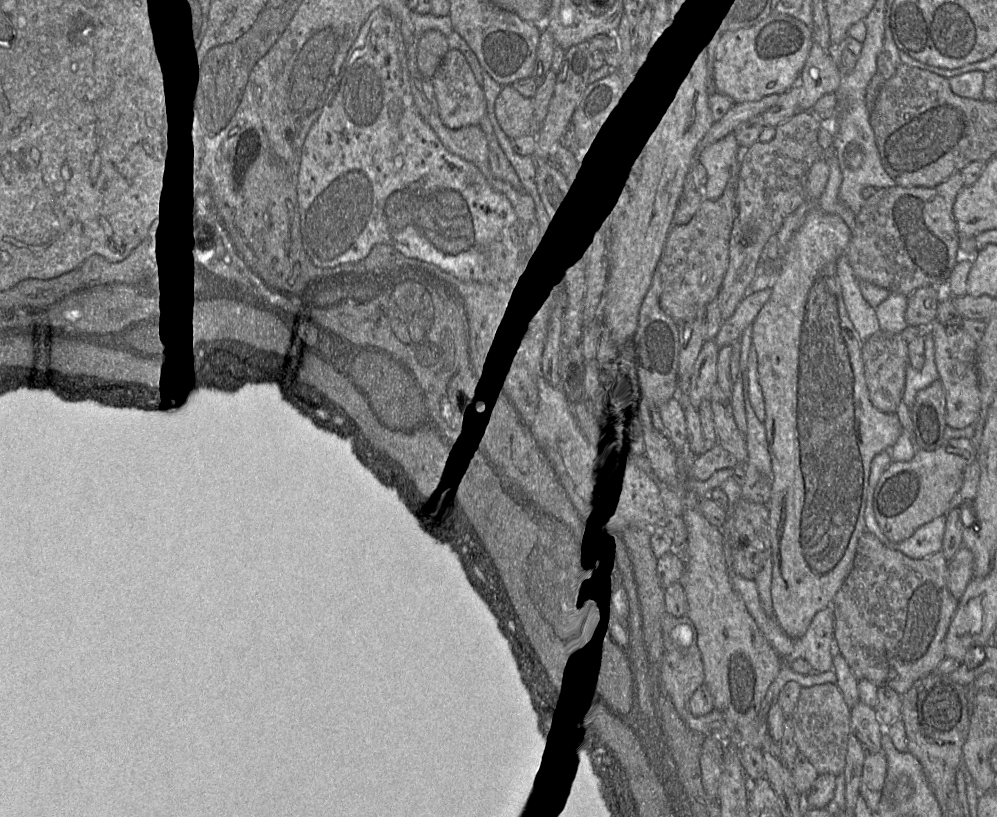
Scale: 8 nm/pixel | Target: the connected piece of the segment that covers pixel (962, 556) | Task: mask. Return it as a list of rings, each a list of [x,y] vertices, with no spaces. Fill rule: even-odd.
[[[962,546],[949,561],[948,588],[951,594],[960,600],[974,577],[974,556],[965,546]]]

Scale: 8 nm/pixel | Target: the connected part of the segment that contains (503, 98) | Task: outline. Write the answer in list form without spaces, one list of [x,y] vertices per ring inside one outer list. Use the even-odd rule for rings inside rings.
[[[503,86],[496,102],[497,120],[510,138],[536,135],[539,129],[534,119],[532,98],[522,96],[513,86]]]

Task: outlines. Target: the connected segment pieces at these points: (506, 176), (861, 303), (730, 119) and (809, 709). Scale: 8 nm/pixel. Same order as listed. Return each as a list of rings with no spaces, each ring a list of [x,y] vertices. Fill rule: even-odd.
[[[487,114],[482,118],[480,127],[485,132],[488,140],[489,161],[493,175],[496,178],[509,183],[514,189],[520,192],[526,192],[514,168],[501,149],[495,136],[493,125]]]
[[[846,254],[836,264],[837,277],[849,319],[861,343],[880,331],[876,311],[861,295],[858,282]]]
[[[770,95],[759,101],[744,102],[734,104],[726,115],[718,122],[714,123],[704,138],[700,141],[695,160],[699,154],[707,147],[718,142],[728,134],[733,134],[734,130],[743,122],[752,117],[761,115],[763,112],[772,107],[779,99],[780,95]]]
[[[833,683],[801,688],[797,707],[791,716],[798,750],[820,774],[843,776],[848,739],[851,735],[850,708]]]

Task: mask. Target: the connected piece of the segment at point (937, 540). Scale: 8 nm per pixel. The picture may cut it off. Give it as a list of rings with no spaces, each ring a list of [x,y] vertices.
[[[946,515],[935,518],[929,523],[919,527],[916,532],[901,543],[889,542],[891,550],[899,551],[911,559],[924,559],[942,551],[943,537],[946,525]]]

